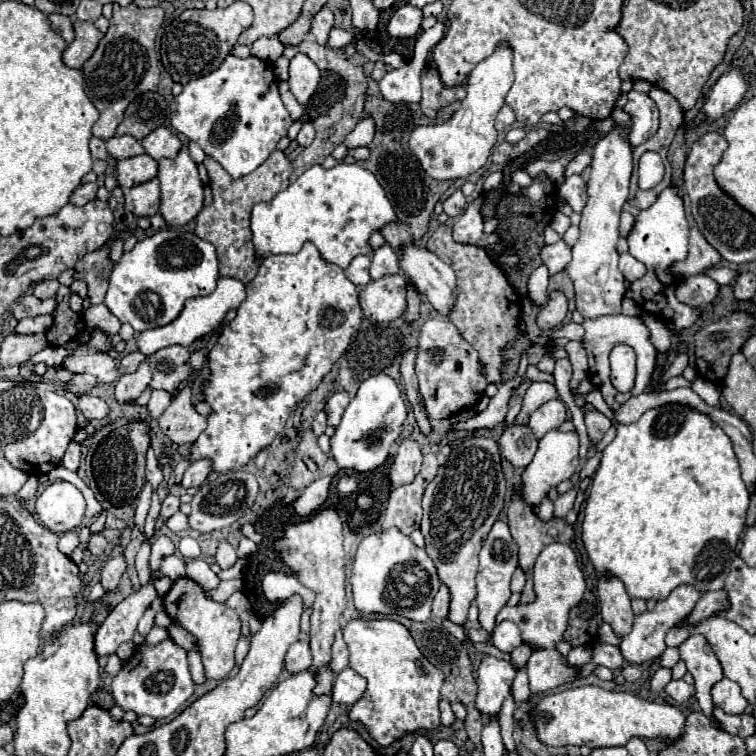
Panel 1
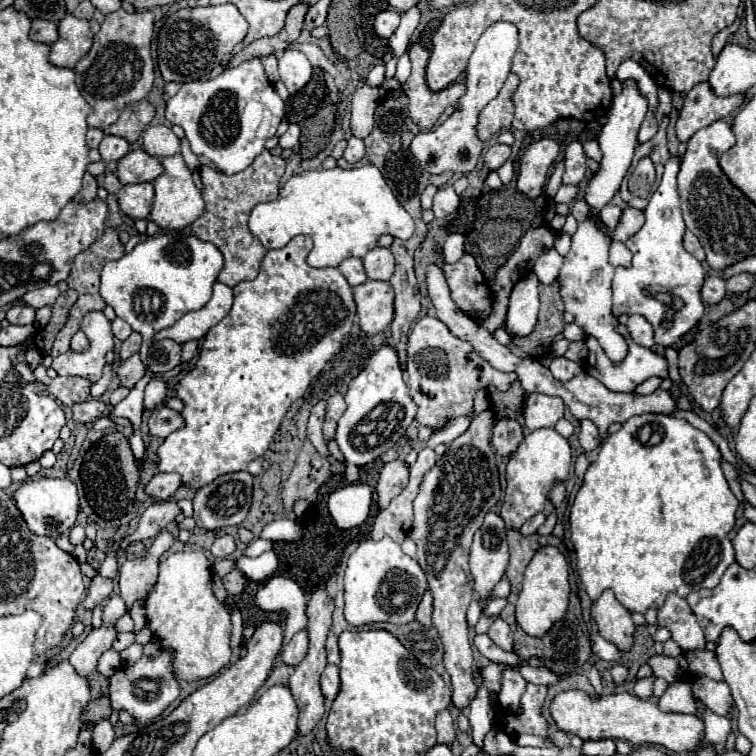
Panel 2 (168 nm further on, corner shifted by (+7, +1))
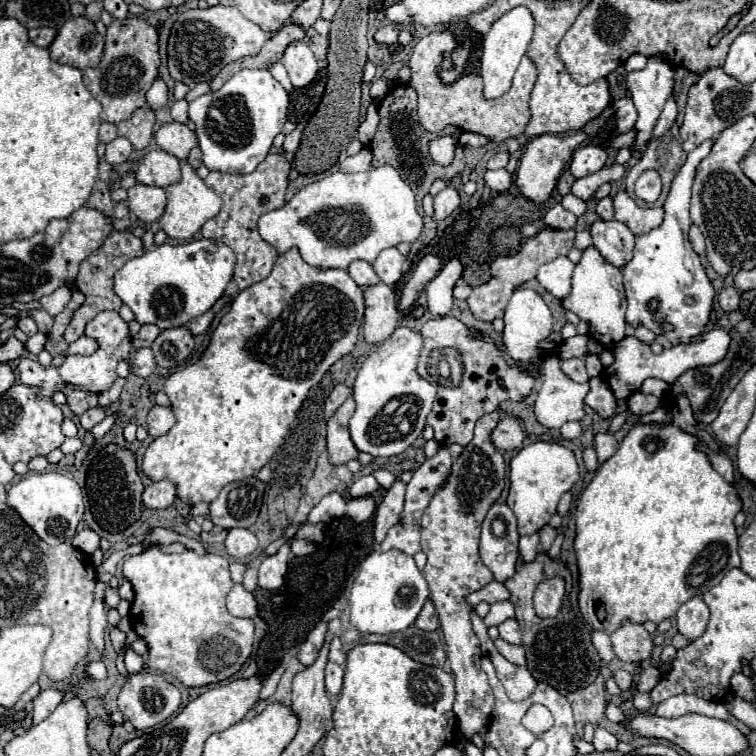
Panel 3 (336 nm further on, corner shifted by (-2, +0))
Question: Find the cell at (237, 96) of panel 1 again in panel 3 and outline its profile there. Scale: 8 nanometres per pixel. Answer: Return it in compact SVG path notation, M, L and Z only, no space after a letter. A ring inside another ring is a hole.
M267 68L241 70L217 92L203 94L189 102L189 118L197 128L203 164L209 170L229 174L251 174L265 160L273 138L287 122L289 94Z

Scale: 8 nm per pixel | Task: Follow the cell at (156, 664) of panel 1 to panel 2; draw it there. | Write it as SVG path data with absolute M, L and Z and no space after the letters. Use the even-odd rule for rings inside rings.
M160 655L156 659L142 657L132 669L120 669L110 677L110 701L112 709L126 709L138 723L144 723L148 719L154 719L162 715L162 711L176 701L180 689L176 683L176 677L172 673L170 655Z

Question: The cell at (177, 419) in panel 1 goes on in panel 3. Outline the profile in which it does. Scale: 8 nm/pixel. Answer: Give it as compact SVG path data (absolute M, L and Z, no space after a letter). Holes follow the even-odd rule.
M163 406L151 408L151 412L147 416L147 430L153 438L167 434L173 426L175 426L175 416L169 408L163 408Z

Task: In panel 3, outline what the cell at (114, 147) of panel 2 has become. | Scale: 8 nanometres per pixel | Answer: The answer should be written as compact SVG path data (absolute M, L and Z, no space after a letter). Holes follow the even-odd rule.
M115 138L107 144L107 150L105 150L105 160L113 166L113 164L121 164L121 162L127 162L129 156L131 156L131 142L127 138Z

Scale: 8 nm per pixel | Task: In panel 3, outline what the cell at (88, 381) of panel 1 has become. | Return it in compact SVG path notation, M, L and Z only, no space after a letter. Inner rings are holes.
M65 384L63 394L67 396L67 406L69 406L77 416L81 416L85 410L97 406L97 394L85 392L85 390L81 390L79 386Z

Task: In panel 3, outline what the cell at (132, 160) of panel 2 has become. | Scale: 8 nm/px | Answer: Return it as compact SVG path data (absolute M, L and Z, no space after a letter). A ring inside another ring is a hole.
M151 150L143 156L143 160L137 166L135 174L137 182L149 184L149 186L169 186L179 182L181 170L179 170L179 160L163 150Z

